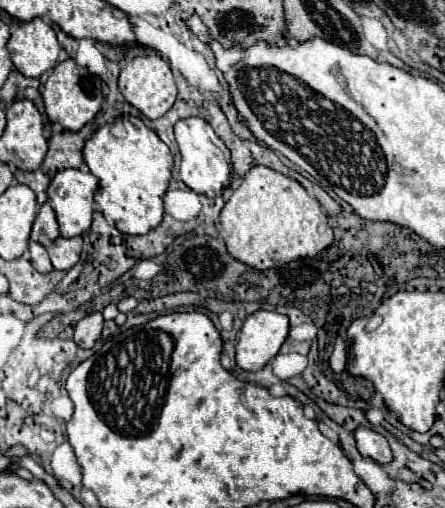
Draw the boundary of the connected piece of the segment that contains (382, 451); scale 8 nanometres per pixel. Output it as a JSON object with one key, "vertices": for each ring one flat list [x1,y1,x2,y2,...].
{"vertices":[[357,427,355,429,355,441,357,441,357,451,363,457,371,457,377,463,389,463,391,461,389,443,381,433,377,433,369,427]]}

